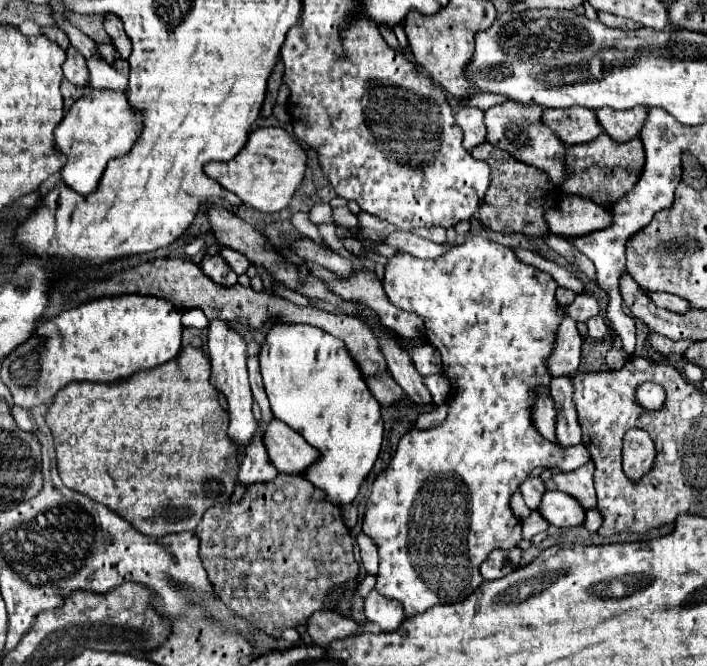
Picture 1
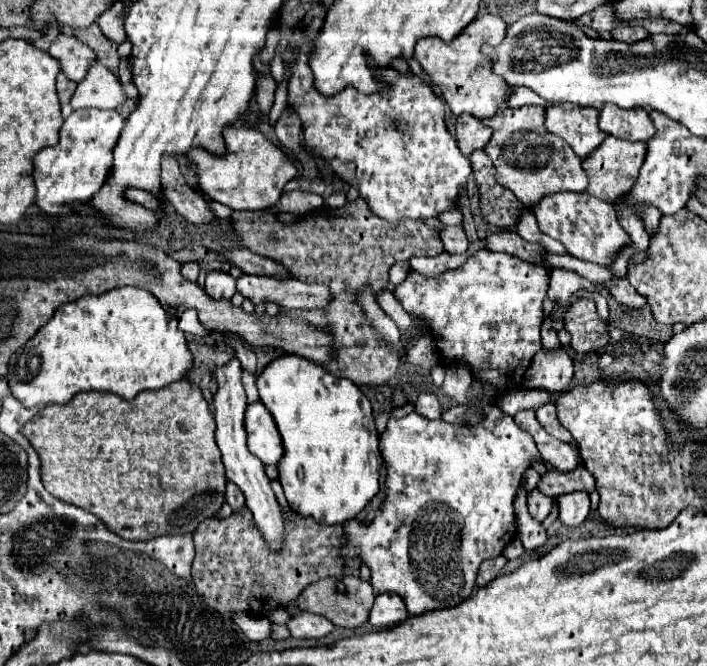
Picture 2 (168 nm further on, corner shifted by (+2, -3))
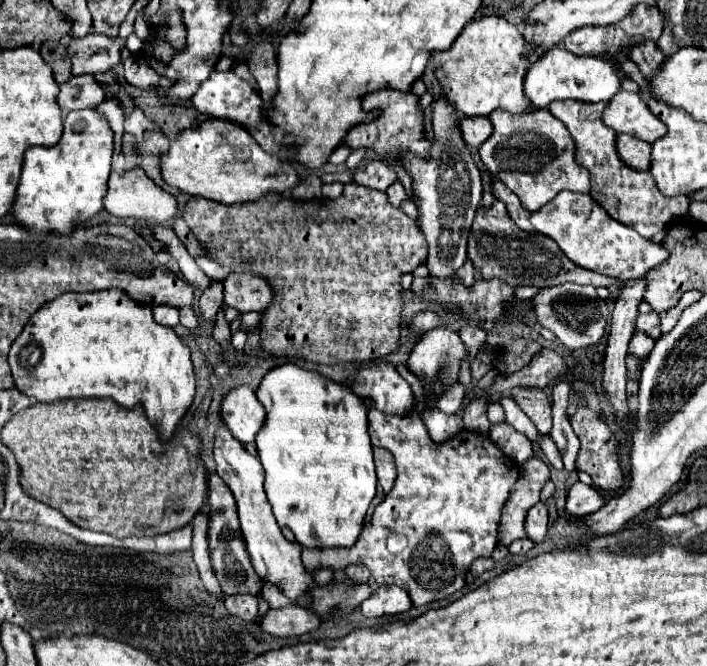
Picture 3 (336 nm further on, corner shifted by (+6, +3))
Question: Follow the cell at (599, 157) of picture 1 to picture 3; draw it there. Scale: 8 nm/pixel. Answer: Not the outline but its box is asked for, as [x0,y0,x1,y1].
[617,134,651,170]

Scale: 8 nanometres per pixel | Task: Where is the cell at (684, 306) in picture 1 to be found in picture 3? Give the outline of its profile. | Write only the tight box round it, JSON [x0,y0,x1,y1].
[467,200,623,290]

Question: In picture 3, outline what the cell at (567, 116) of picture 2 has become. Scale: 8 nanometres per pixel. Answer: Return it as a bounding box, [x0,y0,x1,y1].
[547,100,689,238]

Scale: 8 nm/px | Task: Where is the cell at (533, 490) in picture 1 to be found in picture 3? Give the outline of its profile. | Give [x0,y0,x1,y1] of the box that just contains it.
[525,502,549,544]

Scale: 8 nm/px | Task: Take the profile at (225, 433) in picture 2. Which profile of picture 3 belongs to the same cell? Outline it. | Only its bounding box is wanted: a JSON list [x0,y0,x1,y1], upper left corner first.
[215,424,315,608]

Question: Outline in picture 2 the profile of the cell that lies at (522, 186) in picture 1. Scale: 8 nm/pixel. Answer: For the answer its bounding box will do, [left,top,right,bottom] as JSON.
[469,150,525,230]

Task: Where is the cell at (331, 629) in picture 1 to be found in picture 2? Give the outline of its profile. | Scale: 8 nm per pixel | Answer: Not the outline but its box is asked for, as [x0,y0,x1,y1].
[287,612,333,638]

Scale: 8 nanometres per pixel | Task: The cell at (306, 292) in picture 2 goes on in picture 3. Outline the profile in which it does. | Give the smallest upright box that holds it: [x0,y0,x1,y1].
[223,274,271,312]

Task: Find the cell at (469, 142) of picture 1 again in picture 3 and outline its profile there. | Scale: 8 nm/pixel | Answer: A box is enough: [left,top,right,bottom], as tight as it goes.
[461,116,493,148]

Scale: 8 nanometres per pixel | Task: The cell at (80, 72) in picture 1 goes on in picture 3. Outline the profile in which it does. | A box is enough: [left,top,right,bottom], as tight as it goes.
[69,32,125,74]

